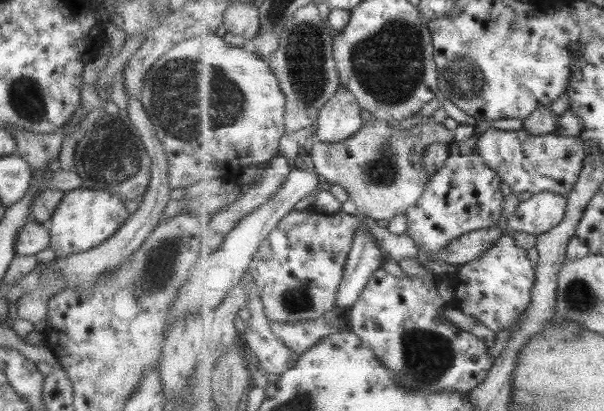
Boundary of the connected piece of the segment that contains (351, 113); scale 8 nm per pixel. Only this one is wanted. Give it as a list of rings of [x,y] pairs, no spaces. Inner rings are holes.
[[[341,85],[336,95],[321,109],[317,121],[317,140],[338,143],[356,135],[365,123],[360,113],[362,108],[358,98]]]

